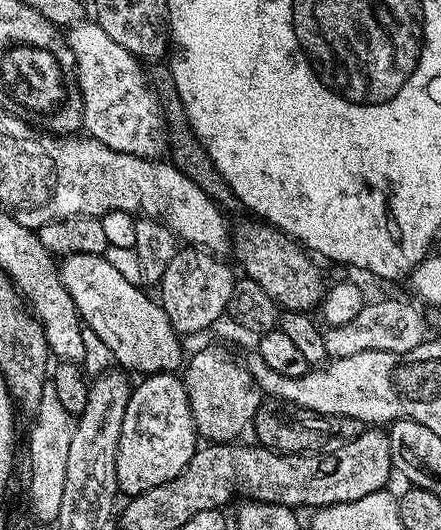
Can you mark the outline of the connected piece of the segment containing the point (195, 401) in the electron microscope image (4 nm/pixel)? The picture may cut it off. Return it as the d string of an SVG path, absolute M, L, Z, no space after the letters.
M210 345L207 349L202 349L199 353L192 354L191 357L189 354L188 360L184 365L185 369L184 380L188 391L188 403L192 411L194 428L197 429L199 438L205 439L210 443L230 443L235 439L241 438L238 436L245 429L247 432L251 428L256 411L261 407L264 400L262 388L258 386L256 379L250 374L245 364L241 360L237 361L232 354L221 349L220 346Z

